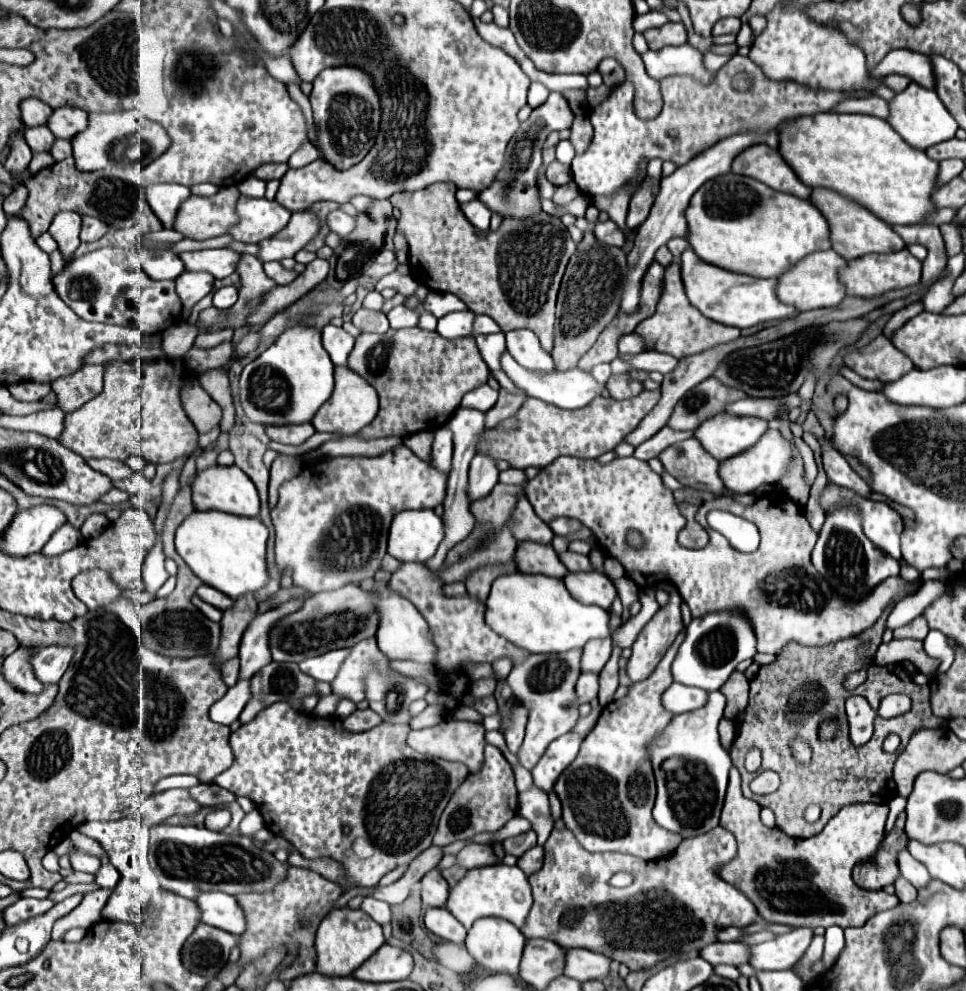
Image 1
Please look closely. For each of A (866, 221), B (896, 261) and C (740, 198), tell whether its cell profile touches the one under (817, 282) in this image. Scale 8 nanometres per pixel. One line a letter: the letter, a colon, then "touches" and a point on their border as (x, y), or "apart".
A: touches (839, 254)
B: touches (841, 279)
C: touches (802, 259)

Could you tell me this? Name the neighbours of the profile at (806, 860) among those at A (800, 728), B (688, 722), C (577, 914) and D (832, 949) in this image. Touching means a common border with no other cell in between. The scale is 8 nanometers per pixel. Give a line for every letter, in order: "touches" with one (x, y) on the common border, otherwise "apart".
A: touches (828, 821)
B: touches (725, 795)
C: touches (730, 882)
D: touches (836, 925)

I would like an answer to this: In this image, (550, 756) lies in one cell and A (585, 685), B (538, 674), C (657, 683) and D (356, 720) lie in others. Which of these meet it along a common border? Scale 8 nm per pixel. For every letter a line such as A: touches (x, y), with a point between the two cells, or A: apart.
A: apart
B: touches (546, 749)
C: touches (569, 764)
D: apart

